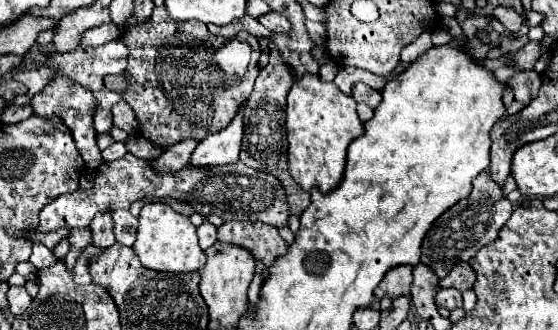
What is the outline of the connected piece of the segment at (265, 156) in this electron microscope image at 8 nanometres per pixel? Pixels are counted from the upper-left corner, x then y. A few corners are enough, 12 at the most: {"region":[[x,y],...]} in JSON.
{"region":[[276,44],[244,109],[240,159],[274,175],[300,217],[310,193],[288,173],[286,95]]}

